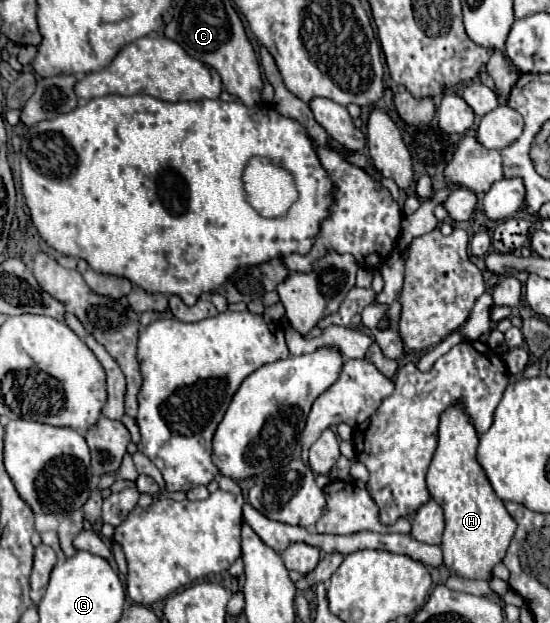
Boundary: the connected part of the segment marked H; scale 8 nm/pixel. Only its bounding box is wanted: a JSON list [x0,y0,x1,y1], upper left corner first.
[427,403,517,581]

